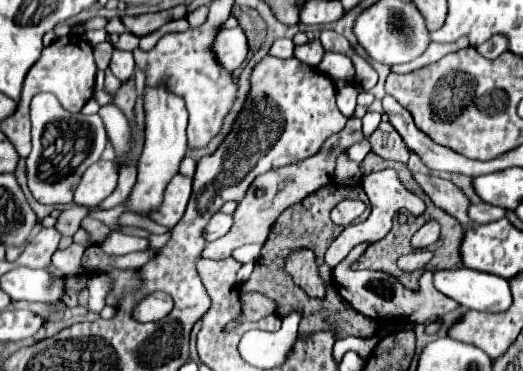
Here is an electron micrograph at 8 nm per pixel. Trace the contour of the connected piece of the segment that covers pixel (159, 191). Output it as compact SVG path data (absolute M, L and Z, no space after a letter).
M145 87L143 91L143 111L145 111L145 149L139 161L137 183L129 195L129 209L141 215L147 215L151 209L157 209L163 201L163 191L171 177L179 171L179 163L187 149L187 109L185 101L161 87Z

